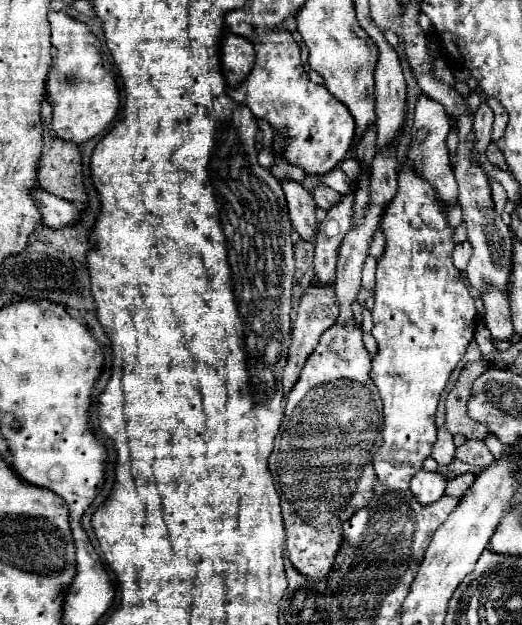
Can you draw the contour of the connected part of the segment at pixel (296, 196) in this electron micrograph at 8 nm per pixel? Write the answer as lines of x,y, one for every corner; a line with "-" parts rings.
283,181
283,191
287,197
287,207
289,207
289,219
295,227
295,231
301,235
301,239
311,241
317,231
317,221
315,221
315,201
311,193
297,181

